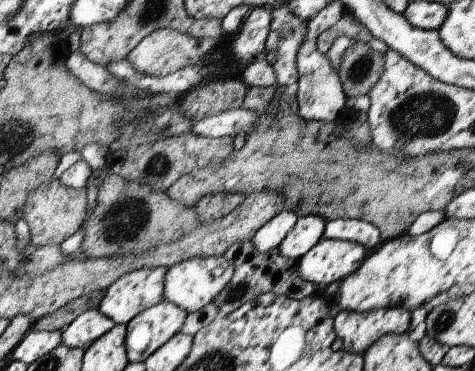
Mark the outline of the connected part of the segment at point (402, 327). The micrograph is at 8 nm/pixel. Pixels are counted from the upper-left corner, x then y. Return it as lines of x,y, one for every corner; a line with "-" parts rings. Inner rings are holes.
389,307
368,312
340,311
333,319
336,337
342,340
342,348
351,353
364,353
383,335
407,333
411,314
406,307

